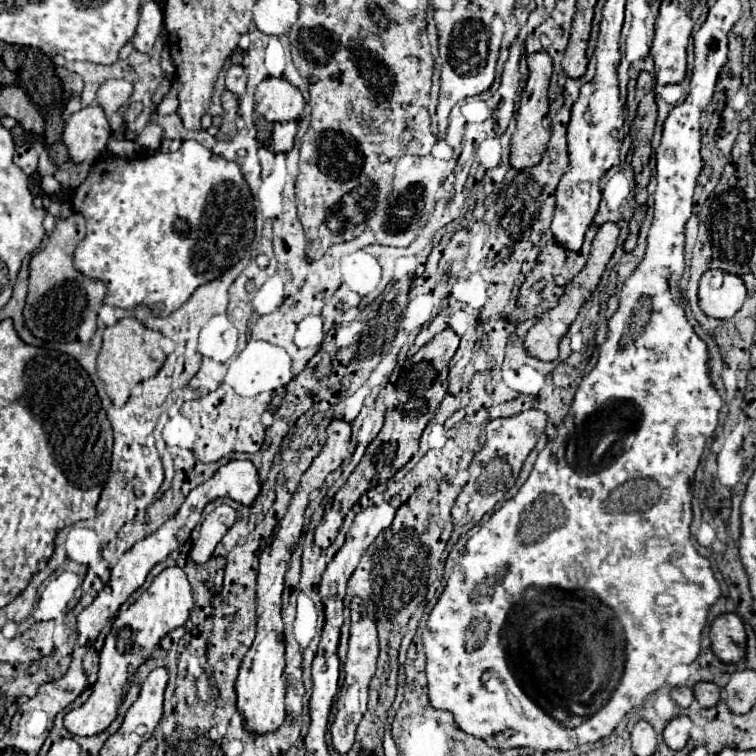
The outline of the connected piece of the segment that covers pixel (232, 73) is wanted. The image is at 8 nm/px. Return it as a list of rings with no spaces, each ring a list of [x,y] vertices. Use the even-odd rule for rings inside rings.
[[[231,66],[231,68],[227,70],[225,86],[227,86],[227,90],[231,90],[235,96],[243,96],[243,94],[245,94],[245,82],[247,82],[247,76],[245,76],[243,66]]]

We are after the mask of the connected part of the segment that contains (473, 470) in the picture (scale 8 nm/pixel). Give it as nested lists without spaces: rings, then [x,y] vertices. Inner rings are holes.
[[[535,408],[527,410],[527,412],[519,412],[511,418],[497,418],[487,426],[485,446],[473,456],[473,460],[469,464],[469,482],[457,496],[457,502],[451,510],[455,528],[447,542],[445,554],[451,550],[451,546],[457,542],[459,536],[463,536],[467,530],[471,530],[483,518],[483,514],[493,510],[493,506],[505,496],[505,492],[509,488],[513,488],[513,484],[521,472],[523,460],[537,444],[545,426],[547,426],[547,414],[541,410],[535,410]]]

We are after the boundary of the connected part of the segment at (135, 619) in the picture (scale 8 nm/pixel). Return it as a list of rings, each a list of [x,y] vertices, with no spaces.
[[[179,566],[165,568],[141,594],[141,598],[115,618],[111,632],[105,638],[105,646],[101,650],[101,668],[97,682],[91,688],[93,692],[81,708],[75,708],[65,716],[65,728],[75,736],[93,736],[103,732],[117,716],[117,708],[125,698],[131,674],[135,674],[135,670],[151,656],[155,644],[167,632],[183,626],[189,620],[191,610],[193,594],[187,574]]]

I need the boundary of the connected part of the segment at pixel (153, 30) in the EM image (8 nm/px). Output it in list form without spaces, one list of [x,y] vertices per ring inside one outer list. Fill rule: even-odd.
[[[147,2],[139,14],[137,34],[133,38],[133,46],[141,52],[149,52],[157,36],[163,32],[163,12],[155,2]]]

